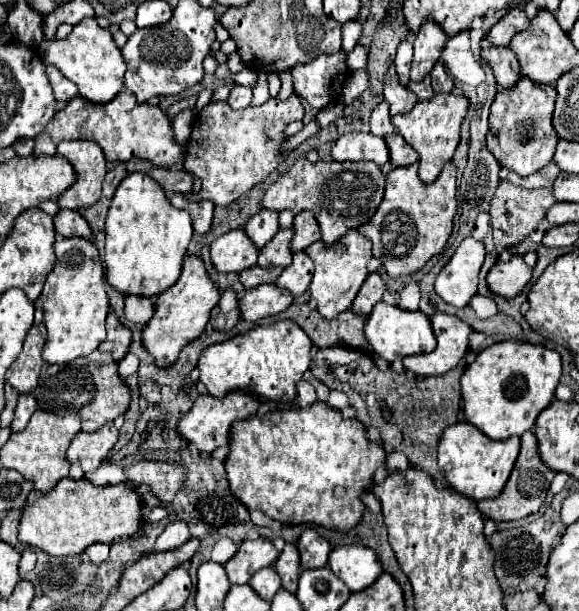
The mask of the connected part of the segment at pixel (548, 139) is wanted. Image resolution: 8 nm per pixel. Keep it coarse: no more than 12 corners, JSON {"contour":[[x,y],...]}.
{"contour":[[555,87],[497,91],[487,147],[527,177],[553,161]]}

